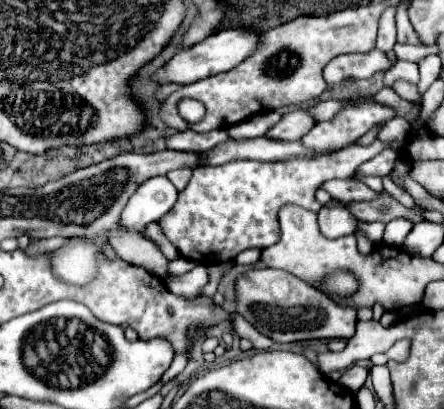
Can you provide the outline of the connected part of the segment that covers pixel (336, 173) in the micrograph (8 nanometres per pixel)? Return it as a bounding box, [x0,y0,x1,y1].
[159,140,385,263]

